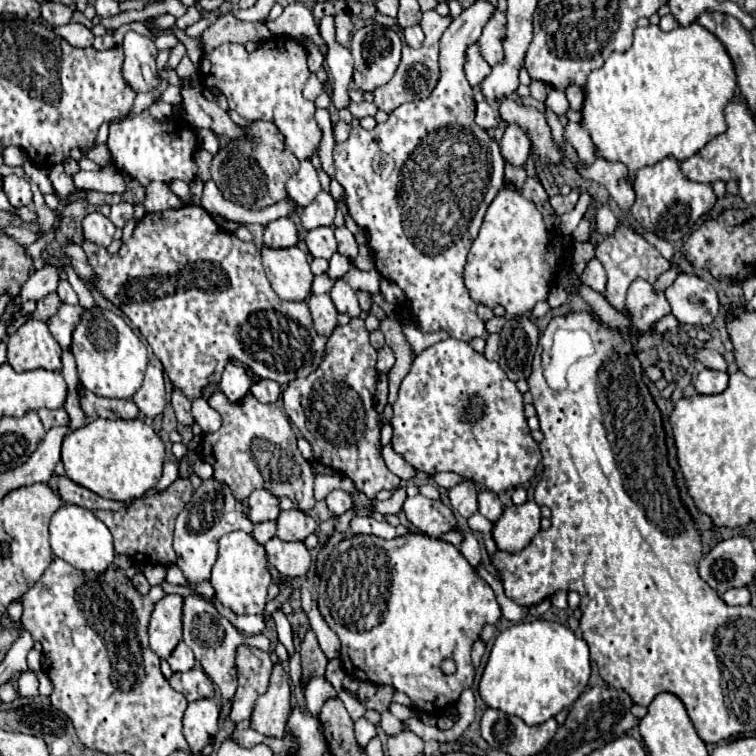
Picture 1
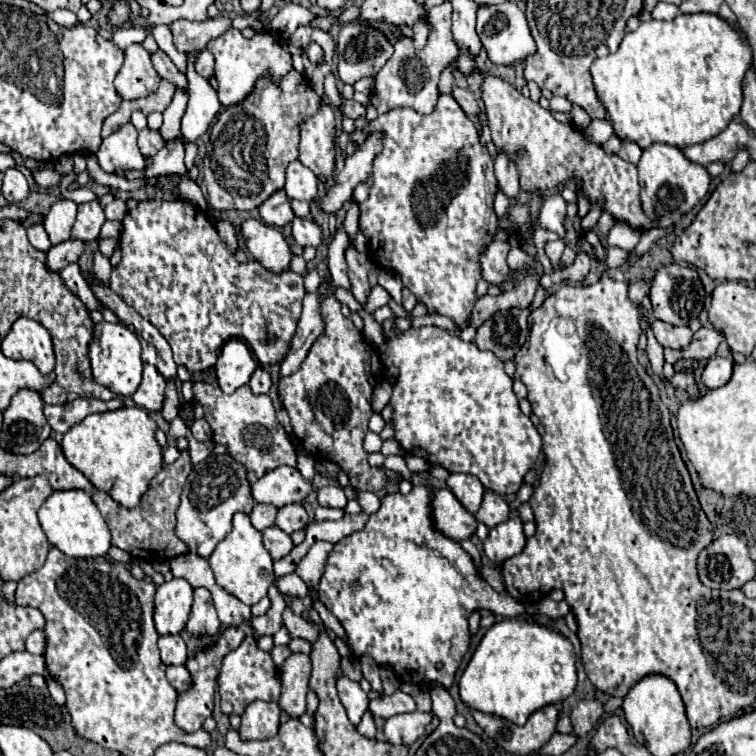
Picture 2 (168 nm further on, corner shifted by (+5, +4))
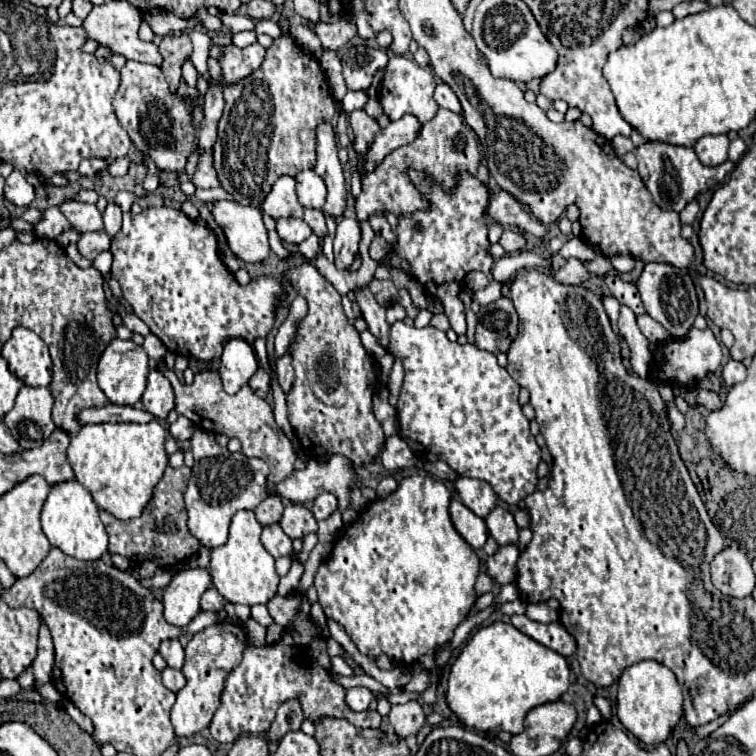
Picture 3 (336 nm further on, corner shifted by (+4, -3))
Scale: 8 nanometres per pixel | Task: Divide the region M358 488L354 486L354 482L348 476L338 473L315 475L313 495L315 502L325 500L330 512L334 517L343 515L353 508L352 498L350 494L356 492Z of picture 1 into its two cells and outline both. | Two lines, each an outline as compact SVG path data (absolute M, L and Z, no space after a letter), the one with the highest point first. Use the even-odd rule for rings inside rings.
M317 473L315 475L313 489L315 502L325 500L326 496L334 489L344 490L345 492L348 492L349 495L358 490L358 488L354 486L354 482L352 482L348 476L346 477L338 473L334 473L333 475L321 475Z
M334 489L326 496L325 502L330 509L330 512L334 514L334 517L343 515L348 510L353 508L352 498L348 492L344 490Z

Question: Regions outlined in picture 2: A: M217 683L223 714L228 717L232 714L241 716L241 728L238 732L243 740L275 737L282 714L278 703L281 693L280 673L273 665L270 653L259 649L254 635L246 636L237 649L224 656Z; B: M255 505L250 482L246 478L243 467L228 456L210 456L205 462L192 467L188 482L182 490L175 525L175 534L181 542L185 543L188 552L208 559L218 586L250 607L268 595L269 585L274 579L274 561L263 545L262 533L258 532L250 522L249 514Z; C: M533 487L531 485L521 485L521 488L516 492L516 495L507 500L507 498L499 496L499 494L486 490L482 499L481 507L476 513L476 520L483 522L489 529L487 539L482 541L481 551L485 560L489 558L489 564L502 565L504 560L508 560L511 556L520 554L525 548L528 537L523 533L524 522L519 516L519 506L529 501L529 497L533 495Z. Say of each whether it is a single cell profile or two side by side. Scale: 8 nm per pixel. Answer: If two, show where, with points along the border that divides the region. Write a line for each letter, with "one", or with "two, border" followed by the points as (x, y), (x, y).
A: two, border (277, 701), (255, 699), (243, 711), (241, 716)
B: two, border (248, 515), (239, 511), (232, 516), (230, 530), (216, 544), (208, 558)
C: two, border (509, 500), (507, 517), (490, 528)

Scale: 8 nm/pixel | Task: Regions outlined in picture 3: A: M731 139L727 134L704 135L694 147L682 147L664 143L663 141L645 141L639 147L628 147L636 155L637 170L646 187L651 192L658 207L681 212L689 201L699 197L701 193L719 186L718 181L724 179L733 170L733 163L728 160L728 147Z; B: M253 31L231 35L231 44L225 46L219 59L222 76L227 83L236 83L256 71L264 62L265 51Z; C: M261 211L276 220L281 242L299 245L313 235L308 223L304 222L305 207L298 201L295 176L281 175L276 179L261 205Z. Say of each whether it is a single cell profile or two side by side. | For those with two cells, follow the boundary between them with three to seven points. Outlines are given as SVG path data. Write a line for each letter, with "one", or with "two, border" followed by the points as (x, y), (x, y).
A: two, border (693, 147), (695, 155), (705, 166), (716, 166), (727, 160)
B: two, border (256, 42), (245, 47), (231, 44)
C: two, border (302, 218), (278, 217), (274, 219)

